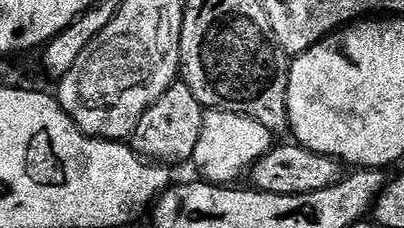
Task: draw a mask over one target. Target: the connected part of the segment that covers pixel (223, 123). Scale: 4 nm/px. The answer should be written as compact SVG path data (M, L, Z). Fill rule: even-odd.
M208 111L203 118L201 138L197 138L197 150L193 165L202 179L209 184L231 186L239 175L246 173L258 160L273 147L273 134L261 122L248 116L232 112Z

